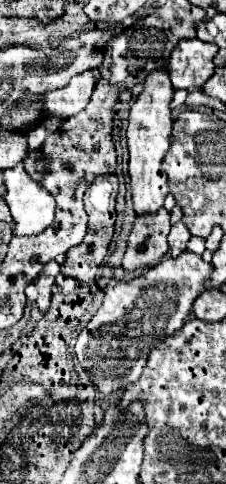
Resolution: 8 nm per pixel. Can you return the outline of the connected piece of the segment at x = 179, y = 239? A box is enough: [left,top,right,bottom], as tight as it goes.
[168,222,190,258]

